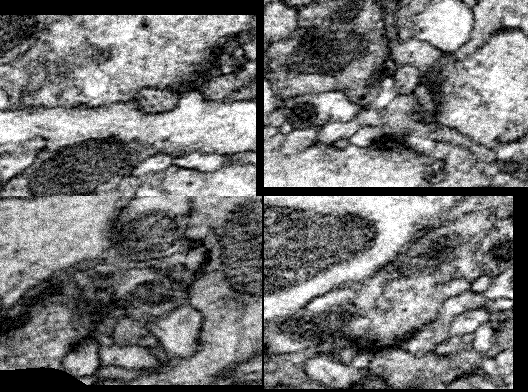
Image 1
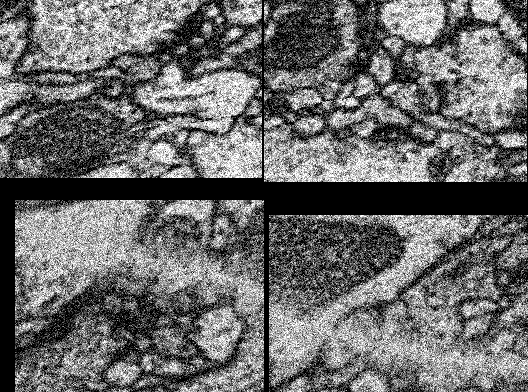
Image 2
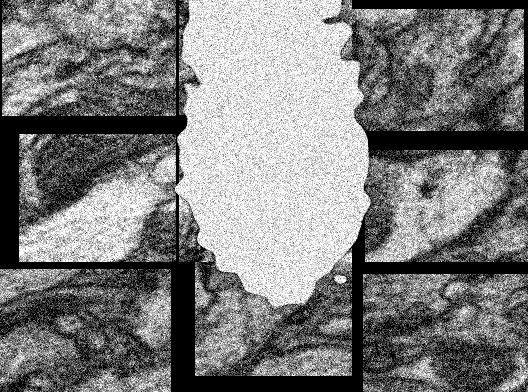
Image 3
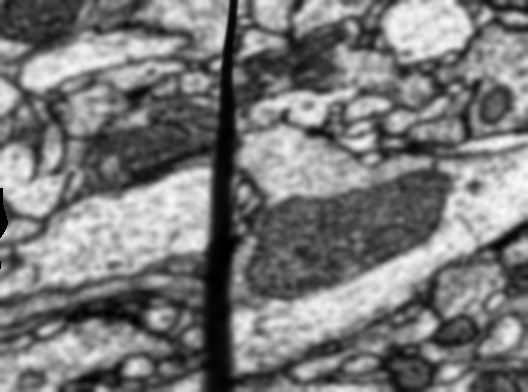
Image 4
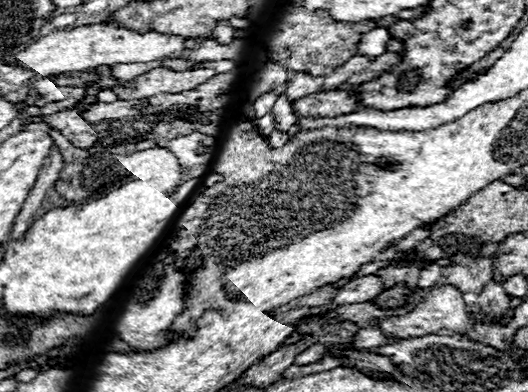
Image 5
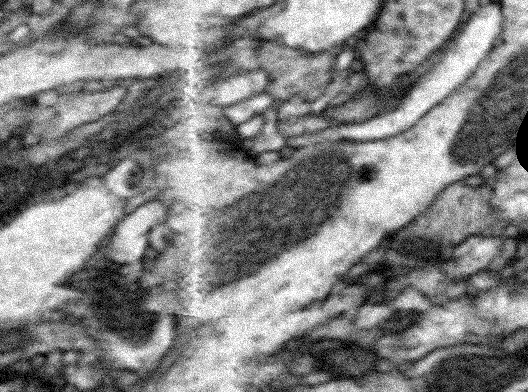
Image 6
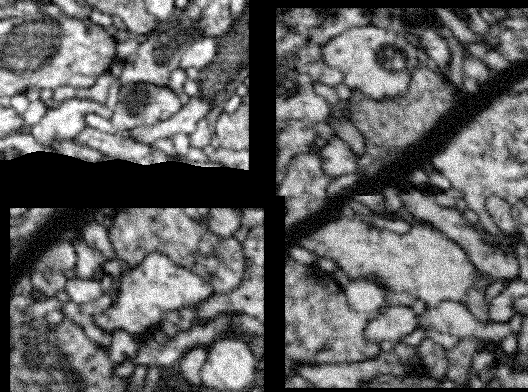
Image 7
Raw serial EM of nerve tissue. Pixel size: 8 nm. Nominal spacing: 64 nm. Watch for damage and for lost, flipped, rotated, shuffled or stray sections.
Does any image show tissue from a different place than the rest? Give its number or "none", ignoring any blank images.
7

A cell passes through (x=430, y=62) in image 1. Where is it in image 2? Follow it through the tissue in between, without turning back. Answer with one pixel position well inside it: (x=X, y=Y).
(x=394, y=46)

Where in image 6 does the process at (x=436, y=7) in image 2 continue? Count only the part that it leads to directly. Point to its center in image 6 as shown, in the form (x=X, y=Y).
(x=323, y=9)

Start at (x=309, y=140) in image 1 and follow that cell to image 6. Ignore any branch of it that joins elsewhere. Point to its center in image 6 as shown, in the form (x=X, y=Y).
(x=249, y=130)

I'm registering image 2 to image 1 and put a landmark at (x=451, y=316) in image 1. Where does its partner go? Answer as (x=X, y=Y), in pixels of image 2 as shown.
(x=476, y=337)

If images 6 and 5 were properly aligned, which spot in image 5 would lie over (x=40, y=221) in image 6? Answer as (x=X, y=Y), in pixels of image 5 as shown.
(x=138, y=196)

